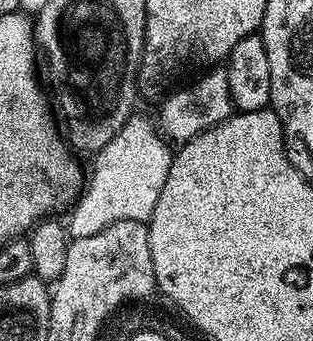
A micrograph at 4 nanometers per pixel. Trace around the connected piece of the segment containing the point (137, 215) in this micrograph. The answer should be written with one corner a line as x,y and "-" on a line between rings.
134,113
103,145
101,151
96,152
93,163
93,172
90,170
87,175
87,182
77,197
77,202
72,204
73,211
67,218
67,231
73,239
79,237
91,237
91,233
99,233
99,229
107,229
107,225
115,225
115,221
139,221
145,223
153,215
155,201
159,201
159,193
163,193
163,185
167,182
167,173
171,173
171,161
175,151
167,142
164,135
161,134
158,124
153,123
145,115

